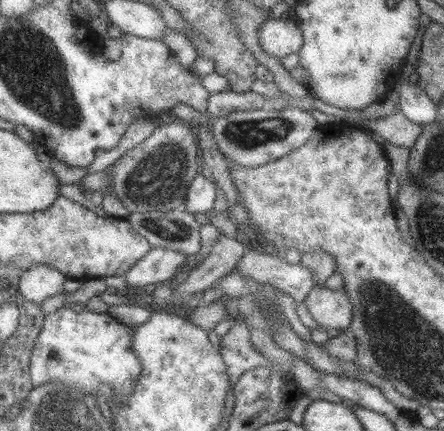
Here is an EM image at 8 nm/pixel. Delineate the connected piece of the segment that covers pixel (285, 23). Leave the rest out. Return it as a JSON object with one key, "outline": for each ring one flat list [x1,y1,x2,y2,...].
{"outline":[[271,16,263,21,258,36,263,52,277,59,297,52,303,44,302,31,295,19,283,20]]}

